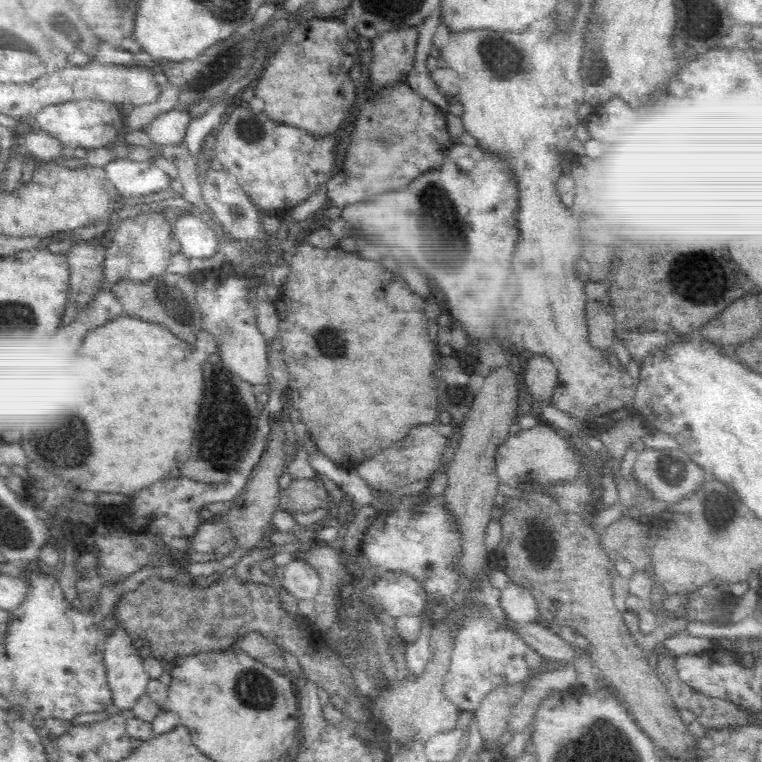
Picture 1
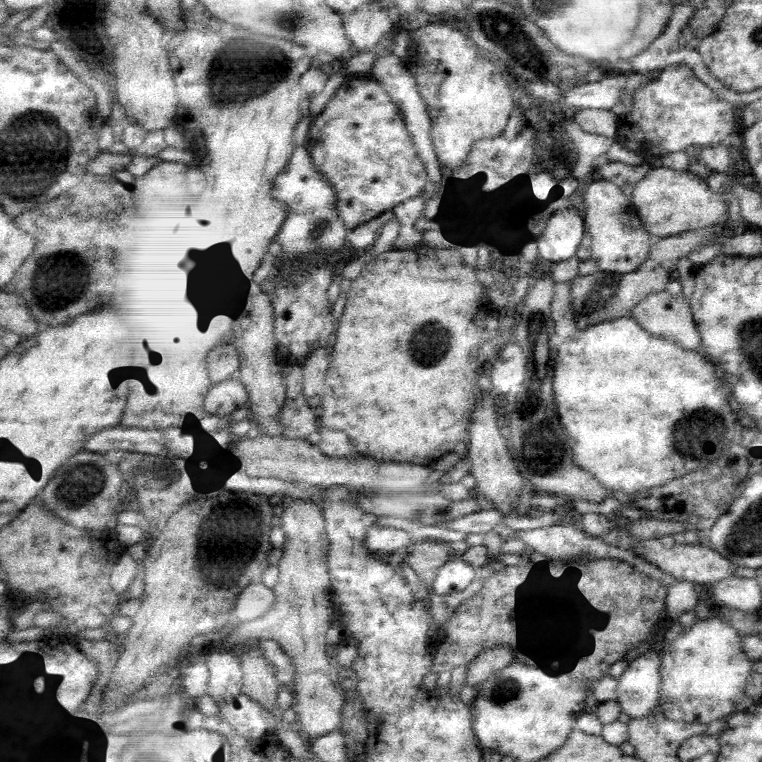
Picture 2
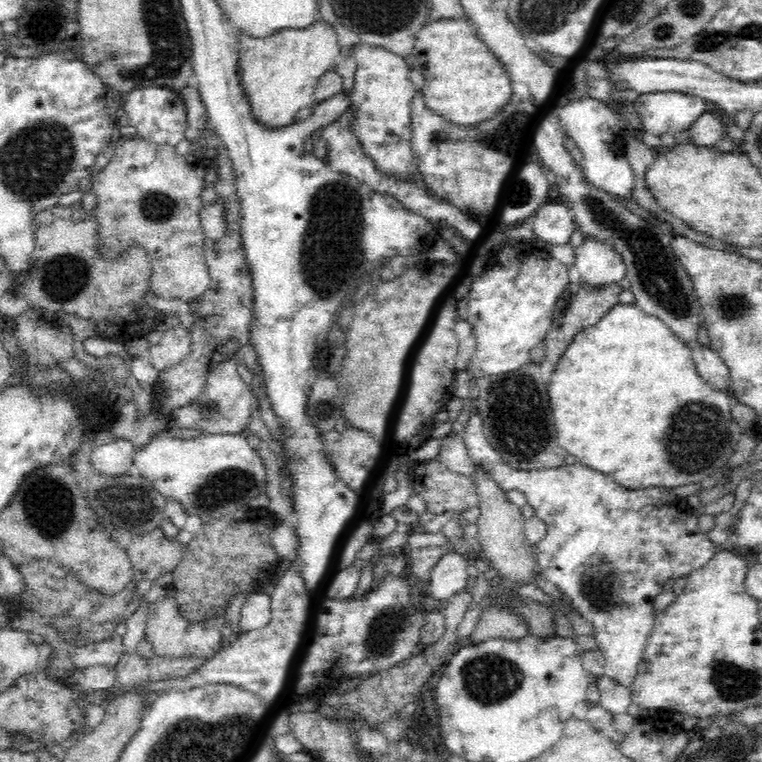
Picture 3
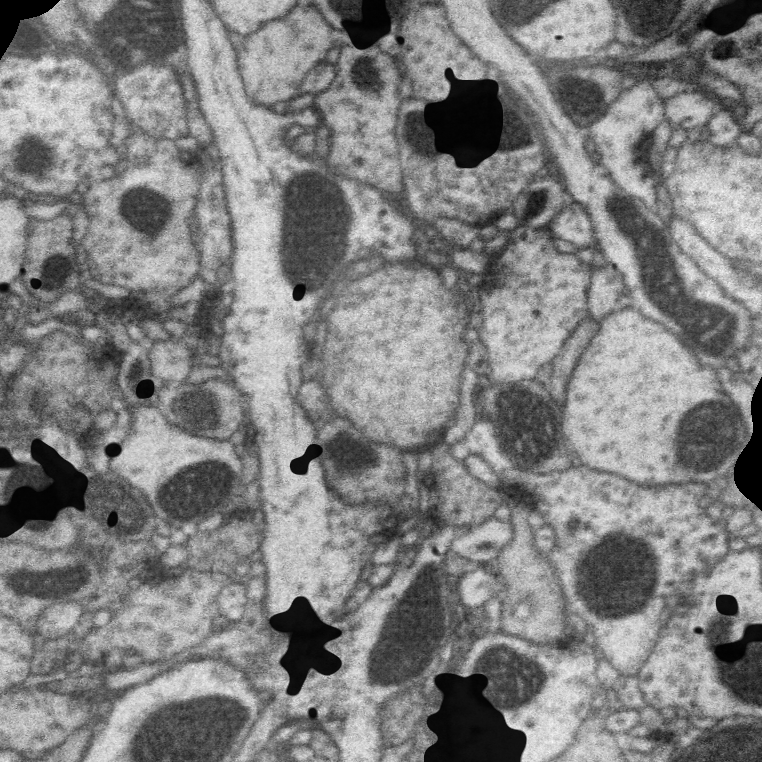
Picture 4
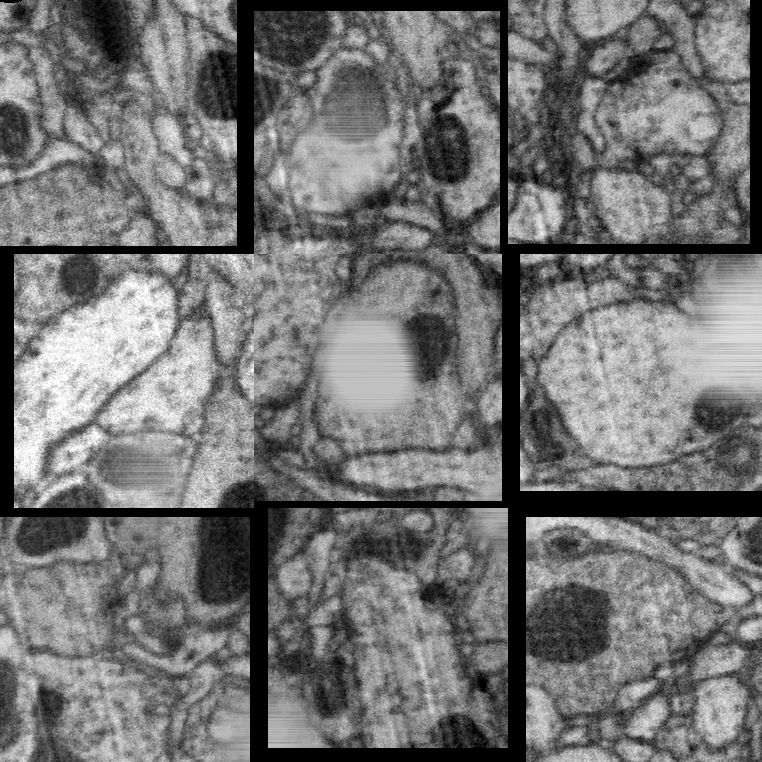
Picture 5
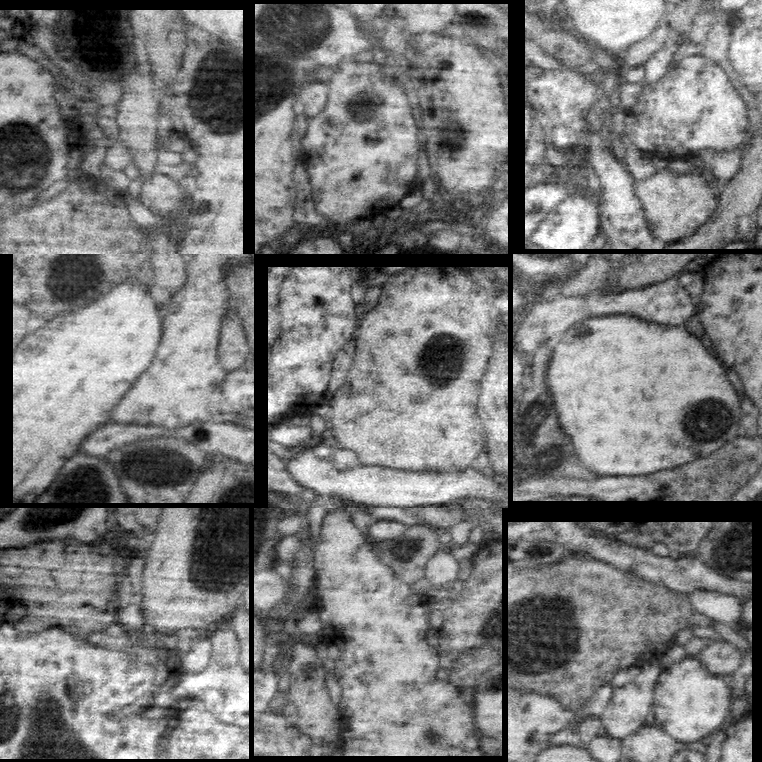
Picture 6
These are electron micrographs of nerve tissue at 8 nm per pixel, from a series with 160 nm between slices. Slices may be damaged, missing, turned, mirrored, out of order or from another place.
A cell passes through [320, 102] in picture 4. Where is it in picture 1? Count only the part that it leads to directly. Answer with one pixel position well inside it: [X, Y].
[393, 52]

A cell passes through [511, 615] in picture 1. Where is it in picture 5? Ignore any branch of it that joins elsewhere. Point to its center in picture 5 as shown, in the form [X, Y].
[296, 576]

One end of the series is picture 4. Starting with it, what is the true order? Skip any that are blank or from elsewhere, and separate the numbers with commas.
4, 3, 1, 2, 6, 5

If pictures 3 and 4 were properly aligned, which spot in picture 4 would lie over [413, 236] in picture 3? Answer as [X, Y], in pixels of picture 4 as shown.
[397, 229]

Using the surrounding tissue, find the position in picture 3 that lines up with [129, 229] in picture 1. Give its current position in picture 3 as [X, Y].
[617, 222]

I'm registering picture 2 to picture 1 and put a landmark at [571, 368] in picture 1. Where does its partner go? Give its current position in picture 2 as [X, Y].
[190, 368]

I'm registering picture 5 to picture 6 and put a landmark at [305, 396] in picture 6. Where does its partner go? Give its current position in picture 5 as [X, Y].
[286, 375]

